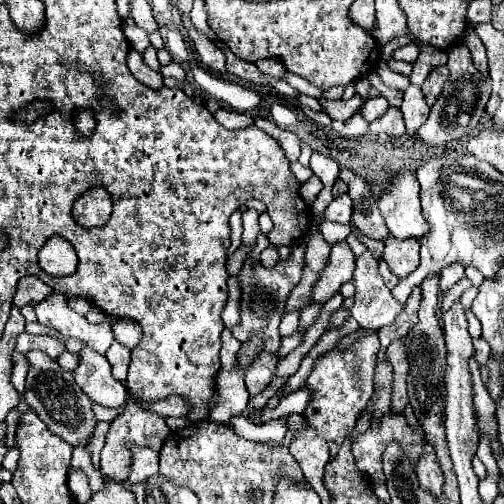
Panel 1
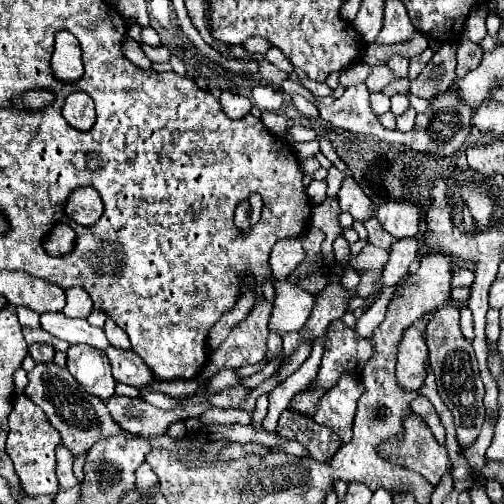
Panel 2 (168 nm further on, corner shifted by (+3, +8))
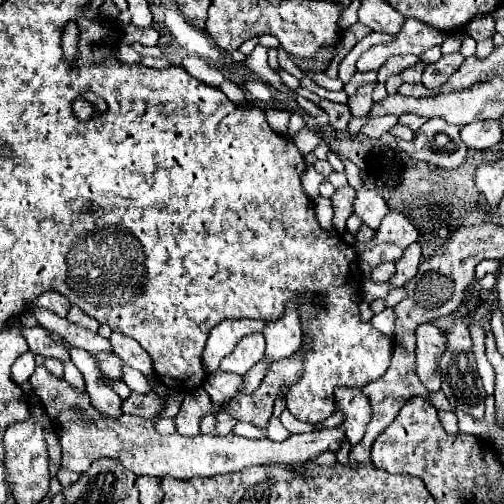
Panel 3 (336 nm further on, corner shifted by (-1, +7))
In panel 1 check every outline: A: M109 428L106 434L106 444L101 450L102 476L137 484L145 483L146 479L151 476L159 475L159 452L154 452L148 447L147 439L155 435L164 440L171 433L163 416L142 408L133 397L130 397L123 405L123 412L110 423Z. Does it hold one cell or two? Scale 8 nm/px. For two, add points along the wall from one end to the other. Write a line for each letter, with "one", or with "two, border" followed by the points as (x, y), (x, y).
A: two, border (147, 446), (127, 444), (124, 447), (130, 461), (127, 480)

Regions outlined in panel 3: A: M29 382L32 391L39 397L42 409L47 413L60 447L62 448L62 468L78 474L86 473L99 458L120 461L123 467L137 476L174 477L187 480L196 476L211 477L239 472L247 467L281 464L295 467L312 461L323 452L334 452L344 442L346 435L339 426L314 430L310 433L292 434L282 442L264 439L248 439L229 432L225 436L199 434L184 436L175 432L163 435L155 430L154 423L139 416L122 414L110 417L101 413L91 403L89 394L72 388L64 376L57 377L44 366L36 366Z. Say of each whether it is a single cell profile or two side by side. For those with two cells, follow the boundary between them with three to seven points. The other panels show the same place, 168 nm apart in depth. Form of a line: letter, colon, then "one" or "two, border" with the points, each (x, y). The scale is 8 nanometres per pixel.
A: one

